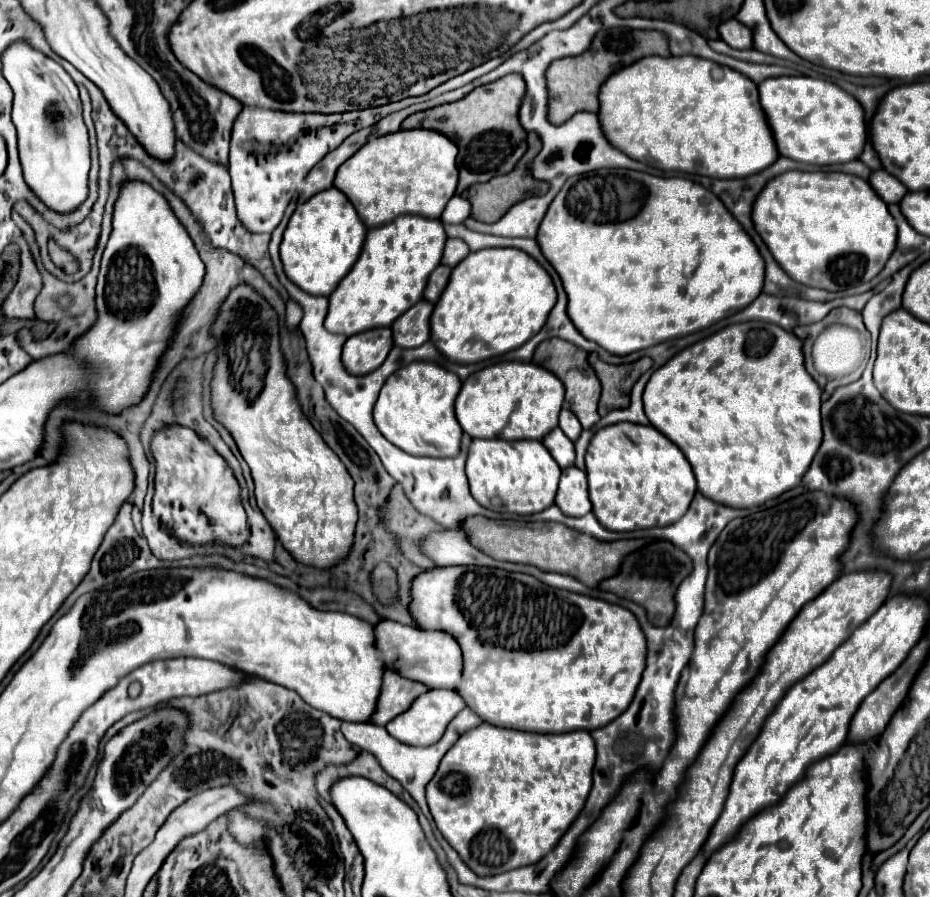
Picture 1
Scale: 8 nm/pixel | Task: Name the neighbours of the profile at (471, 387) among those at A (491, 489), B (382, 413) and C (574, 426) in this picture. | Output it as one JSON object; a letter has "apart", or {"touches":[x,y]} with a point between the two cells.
{"A":{"touches":[506,439]},"B":{"touches":[454,409]},"C":{"touches":[558,417]}}

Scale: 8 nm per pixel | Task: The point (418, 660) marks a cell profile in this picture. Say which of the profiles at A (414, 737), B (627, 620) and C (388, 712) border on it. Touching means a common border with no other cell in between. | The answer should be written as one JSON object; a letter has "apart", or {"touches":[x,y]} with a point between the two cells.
{"A":{"touches":[443,688]},"B":{"touches":[455,641]},"C":{"touches":[409,678]}}

